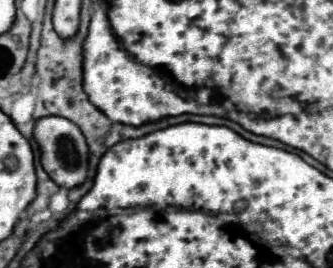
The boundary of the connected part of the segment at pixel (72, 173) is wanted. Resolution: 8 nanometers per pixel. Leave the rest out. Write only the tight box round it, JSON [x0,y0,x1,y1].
[33,117,89,189]

